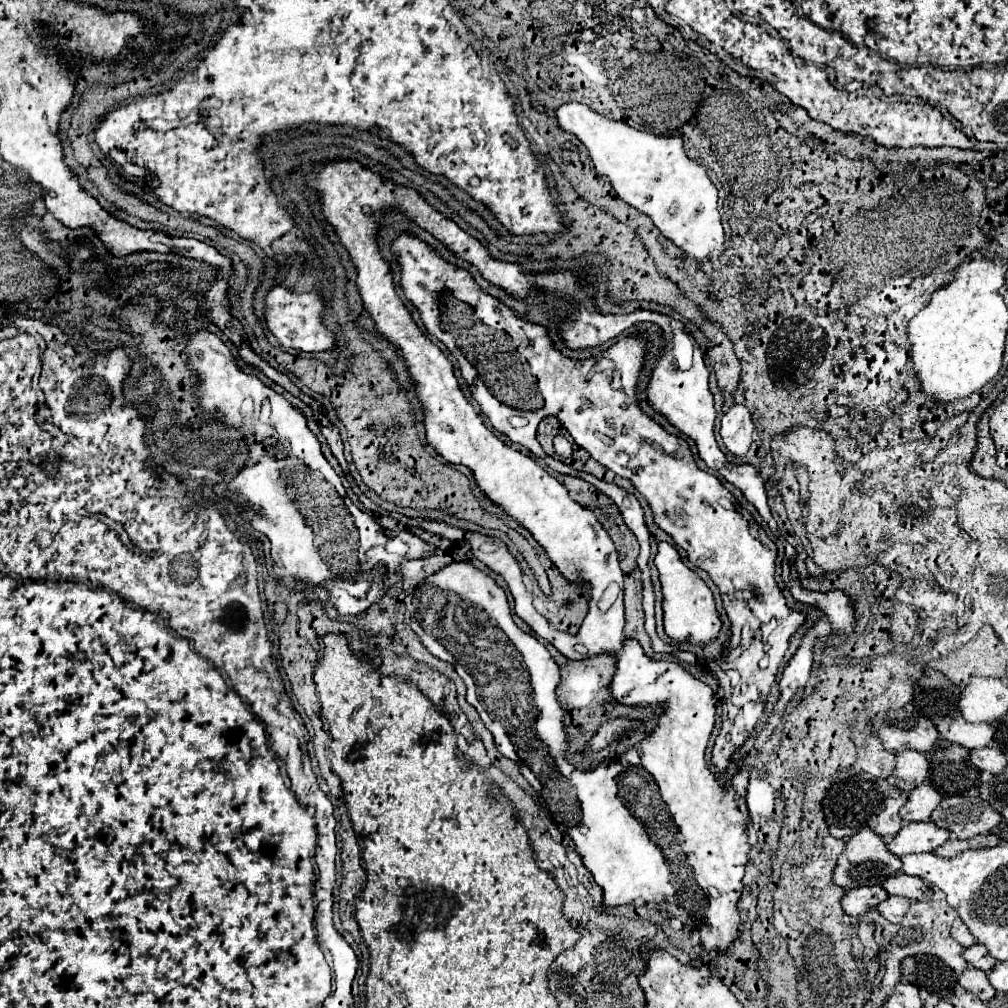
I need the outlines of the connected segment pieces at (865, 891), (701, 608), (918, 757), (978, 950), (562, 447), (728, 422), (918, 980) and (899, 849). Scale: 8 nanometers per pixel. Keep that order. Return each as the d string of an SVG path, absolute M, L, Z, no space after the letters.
M868 886L868 888L852 888L842 896L842 908L848 916L866 914L870 908L876 908L888 894L882 886Z
M668 542L658 544L658 552L654 556L654 564L660 572L660 584L662 584L662 610L664 610L664 630L672 640L690 642L690 644L708 644L718 636L720 630L720 618L716 612L716 604L712 598L712 590L706 586L706 582L692 572L682 560L674 546Z
M906 750L896 754L896 768L890 776L890 782L902 790L910 792L918 784L922 784L928 778L928 760L922 752Z
M974 944L974 946L966 948L966 950L964 950L964 958L966 958L966 962L968 962L970 966L980 968L980 970L984 970L984 972L990 972L992 966L996 964L996 960L988 954L988 950L986 950L984 944Z
M564 436L554 438L554 448L556 448L556 454L560 458L570 458L572 456L572 444Z
M742 404L732 406L732 408L722 416L722 422L720 422L722 442L724 442L724 446L726 446L734 456L738 456L738 458L742 458L742 456L750 450L752 430L754 430L754 424L752 424L750 412L748 412L748 408L742 406Z
M910 956L902 960L902 976L920 990L948 996L954 990L954 972L934 956Z
M914 822L914 824L904 824L900 832L888 842L888 848L896 856L924 854L932 852L946 840L948 840L948 830L938 828L932 822Z

